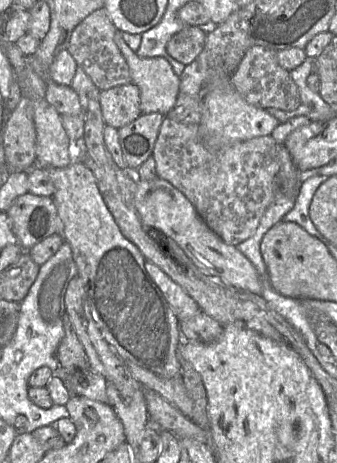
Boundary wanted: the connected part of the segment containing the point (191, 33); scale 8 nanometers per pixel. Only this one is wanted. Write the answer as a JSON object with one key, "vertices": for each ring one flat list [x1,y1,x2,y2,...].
{"vertices":[[186,26,168,41,167,52,184,65,191,63,204,48,207,36,205,30,198,26]]}

